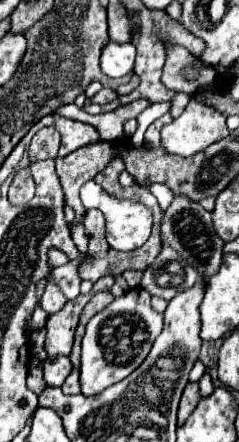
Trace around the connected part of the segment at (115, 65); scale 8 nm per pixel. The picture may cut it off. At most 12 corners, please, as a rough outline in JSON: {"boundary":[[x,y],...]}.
{"boundary":[[109,40],[101,48],[101,70],[111,78],[131,72],[135,46]]}

